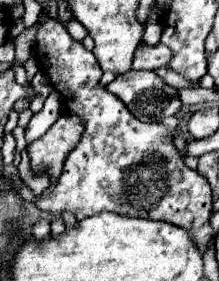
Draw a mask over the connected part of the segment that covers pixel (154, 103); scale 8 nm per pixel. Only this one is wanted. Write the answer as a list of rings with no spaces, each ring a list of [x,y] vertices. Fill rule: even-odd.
[[[128,71],[118,75],[106,89],[120,97],[140,121],[160,123],[182,107],[178,89],[166,85],[154,71]]]

